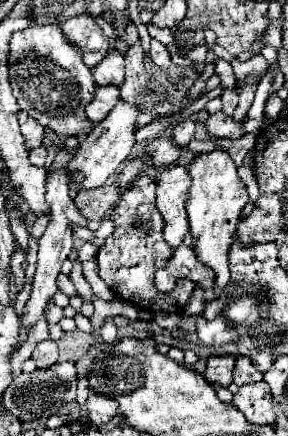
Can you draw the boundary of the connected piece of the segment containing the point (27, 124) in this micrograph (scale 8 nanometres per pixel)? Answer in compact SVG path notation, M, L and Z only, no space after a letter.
M19 111L19 125L21 125L21 133L23 133L25 141L27 141L27 149L39 147L41 141L43 141L45 129L35 119L31 119L25 111Z

